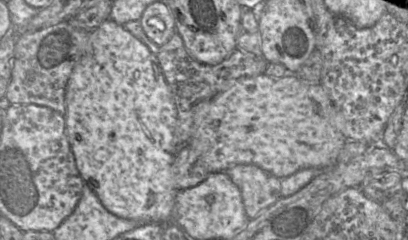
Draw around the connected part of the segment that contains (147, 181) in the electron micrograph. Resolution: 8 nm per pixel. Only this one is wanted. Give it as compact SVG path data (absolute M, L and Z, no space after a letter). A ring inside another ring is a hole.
M110 18L91 31L91 52L86 53L77 62L67 84L66 134L81 178L97 195L102 205L110 213L123 219L145 221L148 223L170 223L175 197L178 193L173 178L173 164L181 147L176 140L177 120L178 110L175 99L160 68L157 56L144 43L127 31L123 25L117 24Z

